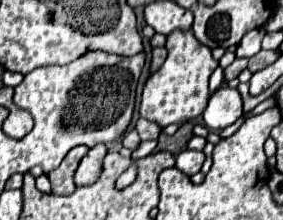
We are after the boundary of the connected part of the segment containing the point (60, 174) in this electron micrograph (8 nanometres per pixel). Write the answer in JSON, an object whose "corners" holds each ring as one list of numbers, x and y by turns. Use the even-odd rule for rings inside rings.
{"corners":[[86,146,72,148,66,154,66,158,62,160,62,164,56,170,48,172,48,180,52,182,52,192,54,194,70,194,70,192,74,192,74,188,76,188,74,172,76,172,76,168,78,168,78,164,80,164,80,160,82,160,82,156,86,152,88,152]]}

